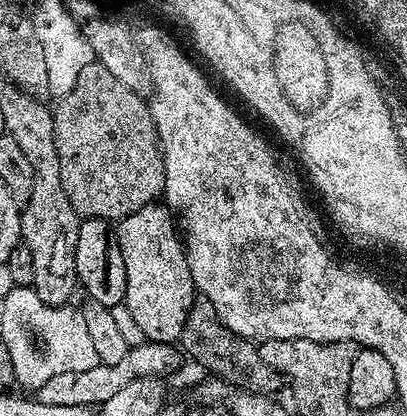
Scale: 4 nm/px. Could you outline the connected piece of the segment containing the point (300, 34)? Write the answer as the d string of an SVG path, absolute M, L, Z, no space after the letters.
M304 17L278 21L278 33L270 37L274 49L266 49L266 53L274 53L274 81L278 81L286 105L290 105L298 117L310 117L310 113L318 113L318 109L330 101L330 65L326 65L326 53L322 53L322 41L306 29L307 23Z

